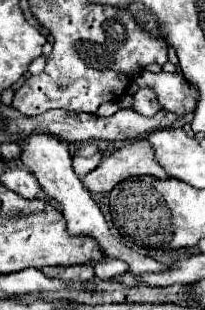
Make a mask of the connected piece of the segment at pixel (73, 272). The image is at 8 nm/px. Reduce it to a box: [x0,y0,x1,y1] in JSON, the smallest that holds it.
[42,263,94,279]

